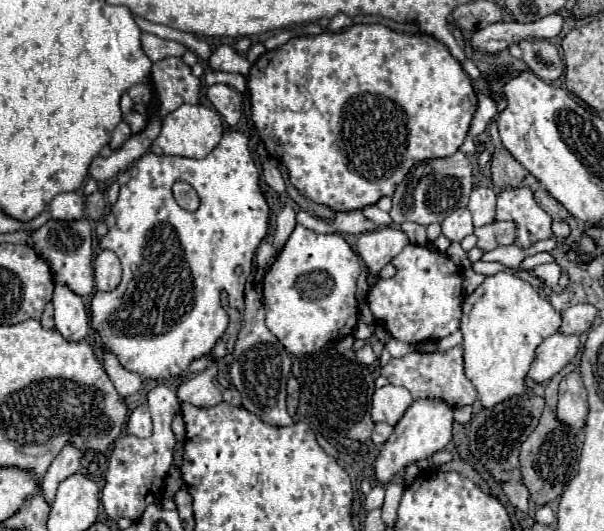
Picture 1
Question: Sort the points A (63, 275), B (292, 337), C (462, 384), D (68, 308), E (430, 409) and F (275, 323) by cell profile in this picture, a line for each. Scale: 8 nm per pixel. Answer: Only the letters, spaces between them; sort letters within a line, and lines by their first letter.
A
B F
C
D
E

